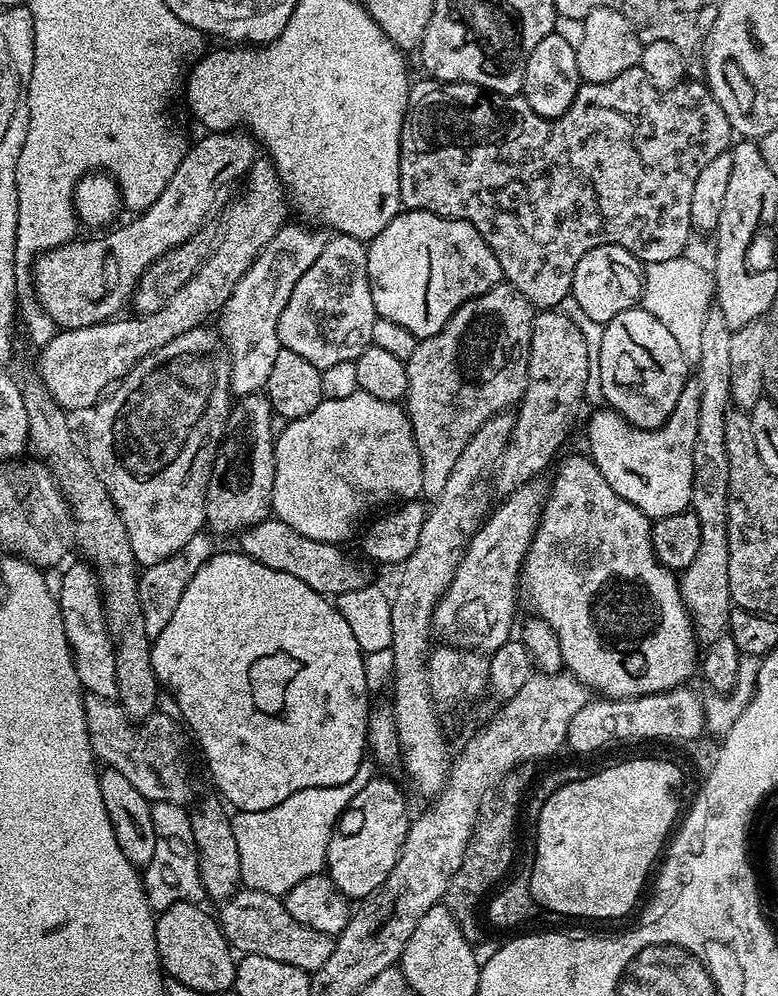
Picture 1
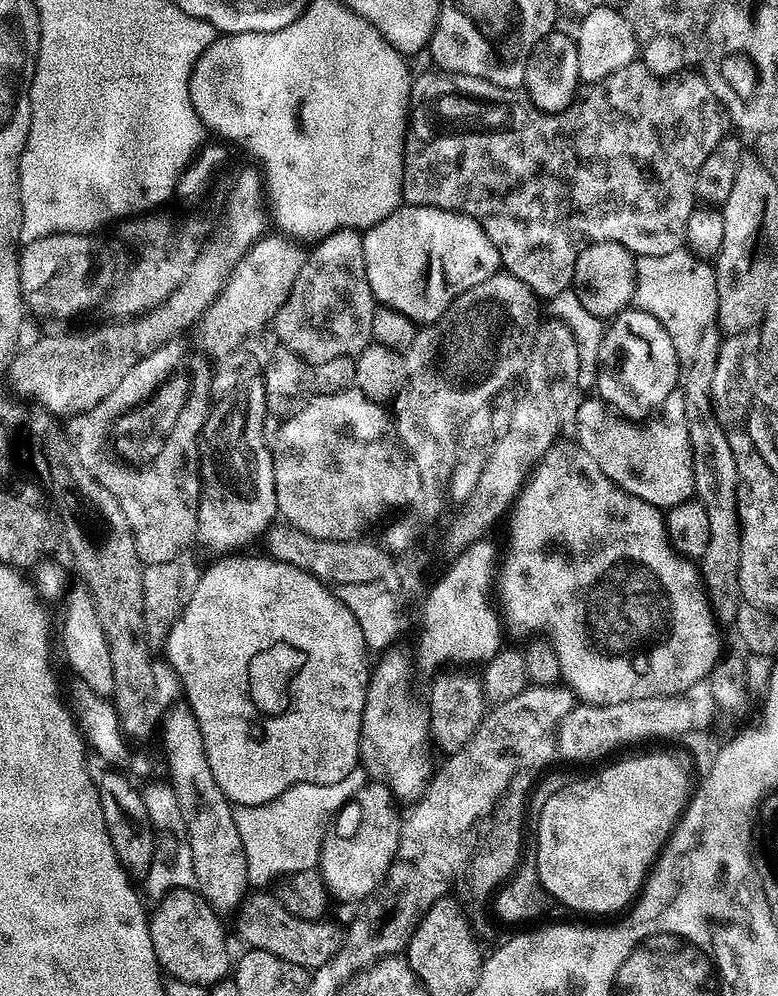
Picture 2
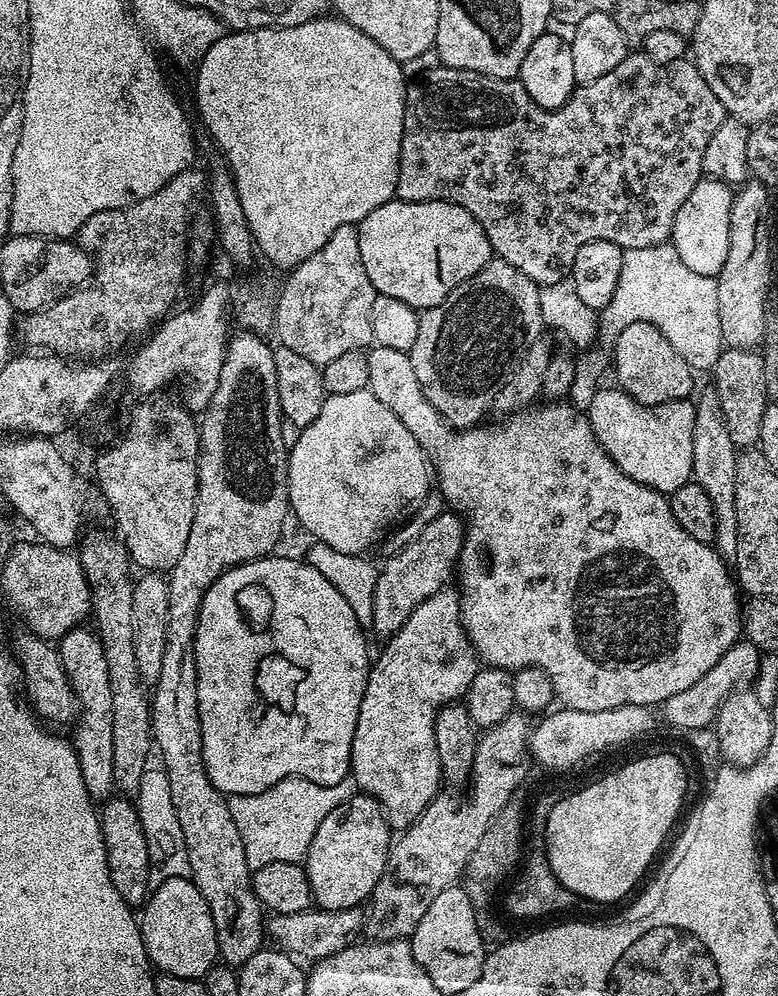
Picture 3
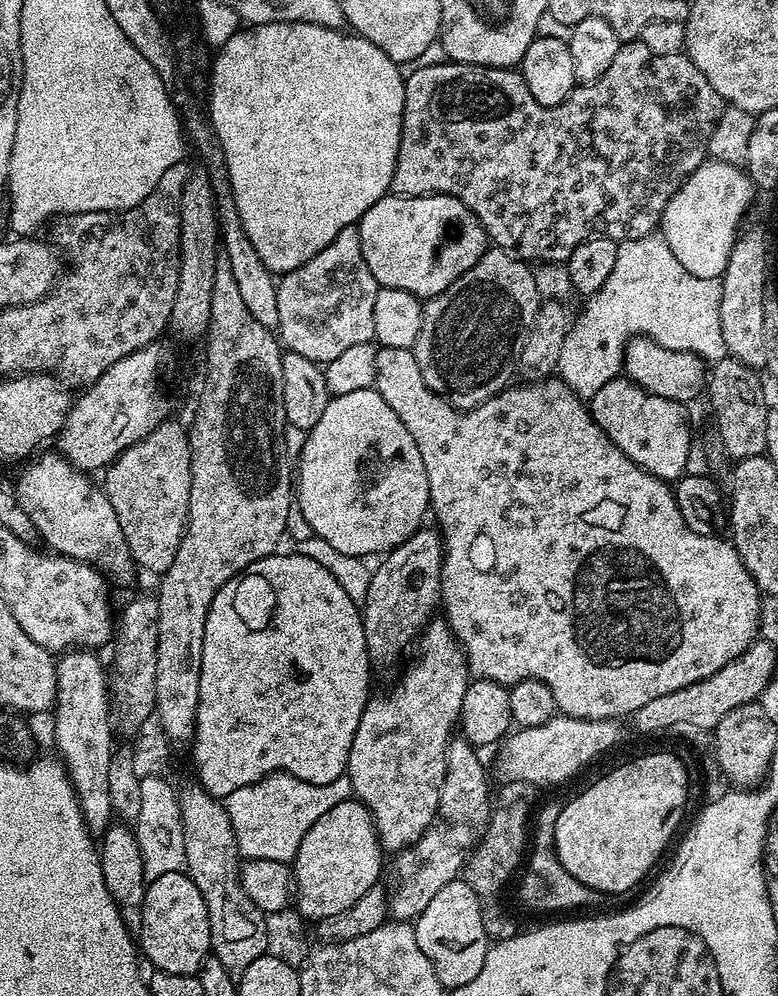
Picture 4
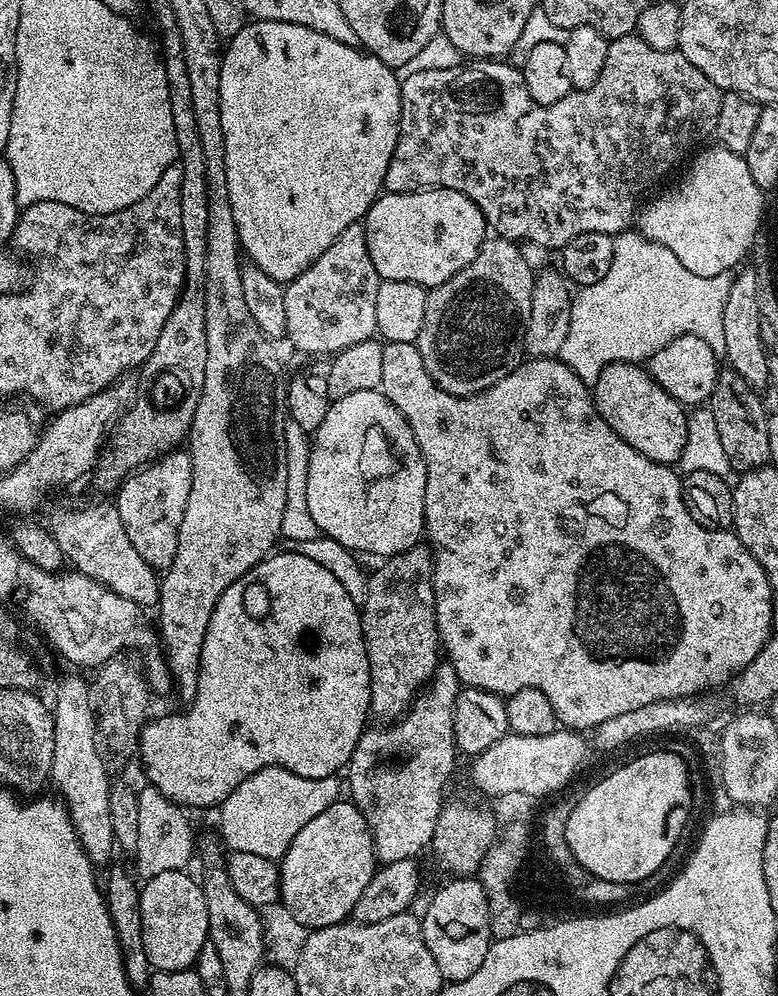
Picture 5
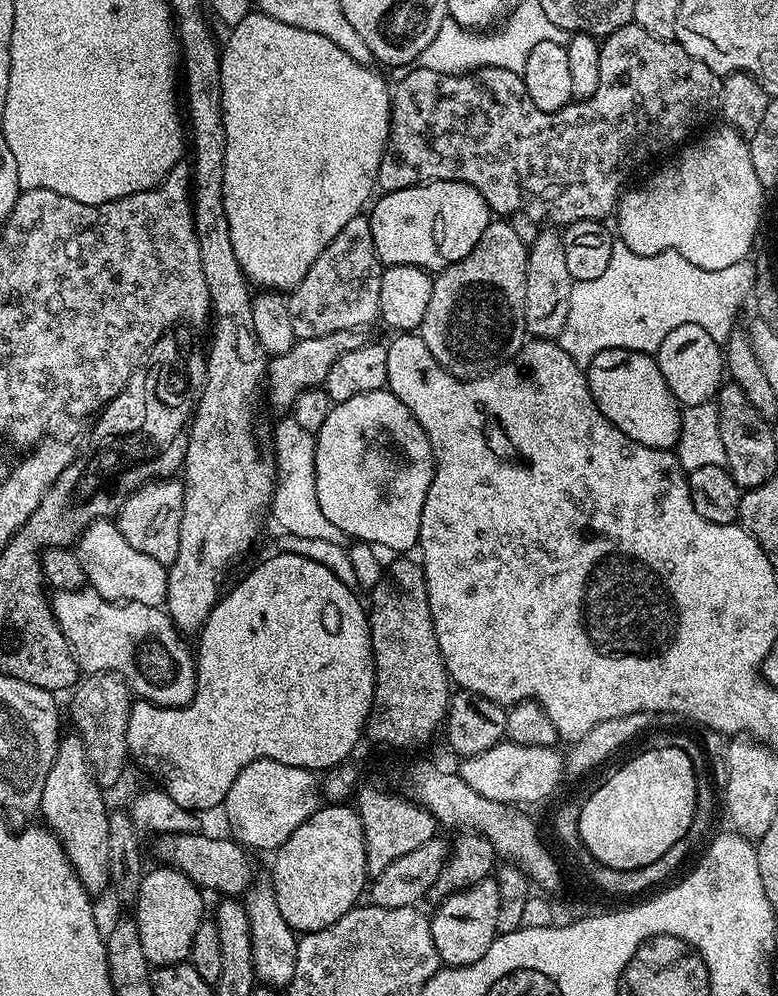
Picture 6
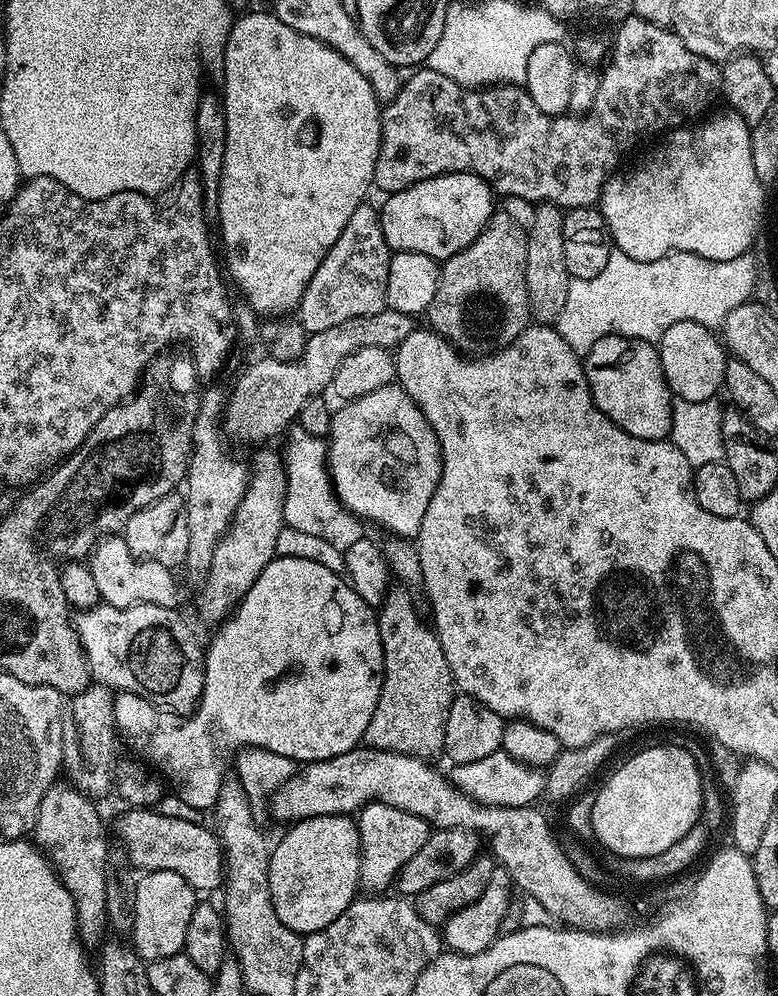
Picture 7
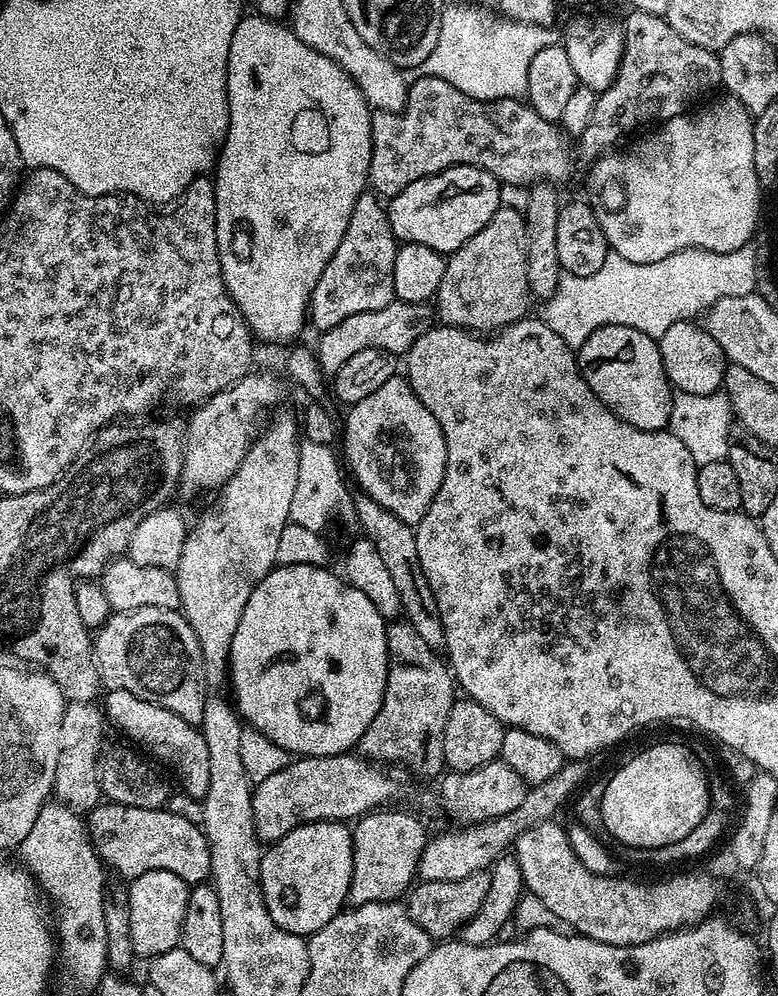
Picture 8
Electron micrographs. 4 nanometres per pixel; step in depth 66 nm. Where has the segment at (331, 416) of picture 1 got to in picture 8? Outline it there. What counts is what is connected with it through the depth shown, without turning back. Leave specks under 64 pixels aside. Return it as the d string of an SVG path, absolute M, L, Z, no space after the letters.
M400 374L391 376L386 382L382 382L382 386L378 386L378 390L374 390L374 394L362 398L362 402L351 405L347 412L348 417L342 420L342 444L344 440L344 454L342 452L342 456L346 464L346 459L348 459L348 464L352 467L357 482L360 483L359 491L372 498L379 506L390 510L390 513L397 515L402 522L413 526L419 524L420 519L426 514L434 494L438 494L438 486L442 486L442 478L446 471L446 438L442 434L442 426L438 426L438 418L434 418L434 414L430 414L430 410L426 406L422 406L418 394L414 394L414 390L408 385L407 379Z

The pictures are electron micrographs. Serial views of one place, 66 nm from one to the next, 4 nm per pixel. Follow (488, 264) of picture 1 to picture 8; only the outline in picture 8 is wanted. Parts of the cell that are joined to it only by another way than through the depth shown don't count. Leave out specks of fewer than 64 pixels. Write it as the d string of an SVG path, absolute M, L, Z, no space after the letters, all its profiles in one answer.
M455 164L433 176L418 178L418 182L410 182L406 190L387 201L390 230L397 241L430 246L430 250L451 254L474 238L501 208L500 186L494 174L465 164Z

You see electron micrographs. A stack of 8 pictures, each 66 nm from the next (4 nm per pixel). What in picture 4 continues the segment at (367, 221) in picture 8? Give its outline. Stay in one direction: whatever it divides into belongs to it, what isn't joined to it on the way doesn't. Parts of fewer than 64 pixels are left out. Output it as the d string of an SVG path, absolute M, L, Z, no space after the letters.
M359 227L344 228L338 234L338 238L334 238L334 242L330 242L330 246L318 250L318 254L314 254L314 258L310 258L310 262L285 272L279 277L276 289L278 290L278 339L281 345L287 351L302 354L302 358L310 358L315 364L323 366L329 364L334 358L338 358L338 354L343 354L350 346L358 346L362 342L373 343L376 339L374 334L374 298L376 297L377 287L374 274L370 274L370 266L366 266L366 258L362 258L362 238L360 237Z

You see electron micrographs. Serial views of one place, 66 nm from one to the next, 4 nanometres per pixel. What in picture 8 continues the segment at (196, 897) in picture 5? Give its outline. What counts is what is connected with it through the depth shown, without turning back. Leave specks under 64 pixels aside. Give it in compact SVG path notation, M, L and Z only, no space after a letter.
M150 870L128 884L130 938L137 957L151 958L177 948L182 934L182 918L186 916L189 887L170 870Z

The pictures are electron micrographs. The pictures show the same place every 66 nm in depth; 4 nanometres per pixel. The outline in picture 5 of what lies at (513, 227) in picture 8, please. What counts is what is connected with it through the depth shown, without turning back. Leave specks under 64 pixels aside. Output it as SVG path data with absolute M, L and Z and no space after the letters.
M493 235L485 238L474 262L462 266L454 278L431 289L426 302L426 318L422 318L422 330L415 346L426 362L430 378L442 389L455 396L473 396L506 378L525 359L524 335L530 318L530 298L534 294L534 268L528 265L519 243Z

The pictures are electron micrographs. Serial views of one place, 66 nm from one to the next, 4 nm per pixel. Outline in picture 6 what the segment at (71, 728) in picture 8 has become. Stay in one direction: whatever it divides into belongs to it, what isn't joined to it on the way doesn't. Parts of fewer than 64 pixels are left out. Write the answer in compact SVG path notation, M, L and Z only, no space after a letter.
M88 674L77 683L71 696L68 712L76 727L73 728L75 735L80 736L84 743L92 775L101 788L111 790L124 772L124 763L130 760L126 746L126 722L134 703L133 693L115 674Z

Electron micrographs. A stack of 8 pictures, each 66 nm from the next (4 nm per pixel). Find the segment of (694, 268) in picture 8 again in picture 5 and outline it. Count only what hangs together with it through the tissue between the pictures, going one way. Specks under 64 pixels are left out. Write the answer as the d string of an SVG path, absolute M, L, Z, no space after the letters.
M636 230L618 232L614 237L614 258L602 282L585 284L573 295L570 331L566 334L566 342L562 342L558 358L589 386L595 385L598 374L602 374L606 366L622 360L628 364L640 364L662 350L662 346L687 332L701 336L717 358L723 358L726 354L726 338L722 331L722 310L731 286L732 276L727 272L713 276L690 274L690 270L686 270L686 266L682 266L682 262L678 262L678 258L666 250L666 246L647 240Z

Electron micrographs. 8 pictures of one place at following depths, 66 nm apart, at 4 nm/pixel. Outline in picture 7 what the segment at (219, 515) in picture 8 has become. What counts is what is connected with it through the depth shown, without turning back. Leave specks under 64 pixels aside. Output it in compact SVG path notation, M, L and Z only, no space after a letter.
M279 451L264 452L256 460L256 468L251 473L248 489L234 514L232 524L223 538L216 543L214 558L207 572L203 573L204 585L200 588L200 597L196 604L200 607L200 616L209 620L212 626L219 625L232 615L232 609L240 599L254 586L254 578L276 556L278 534L285 527L283 518L283 499L286 498L287 474Z

